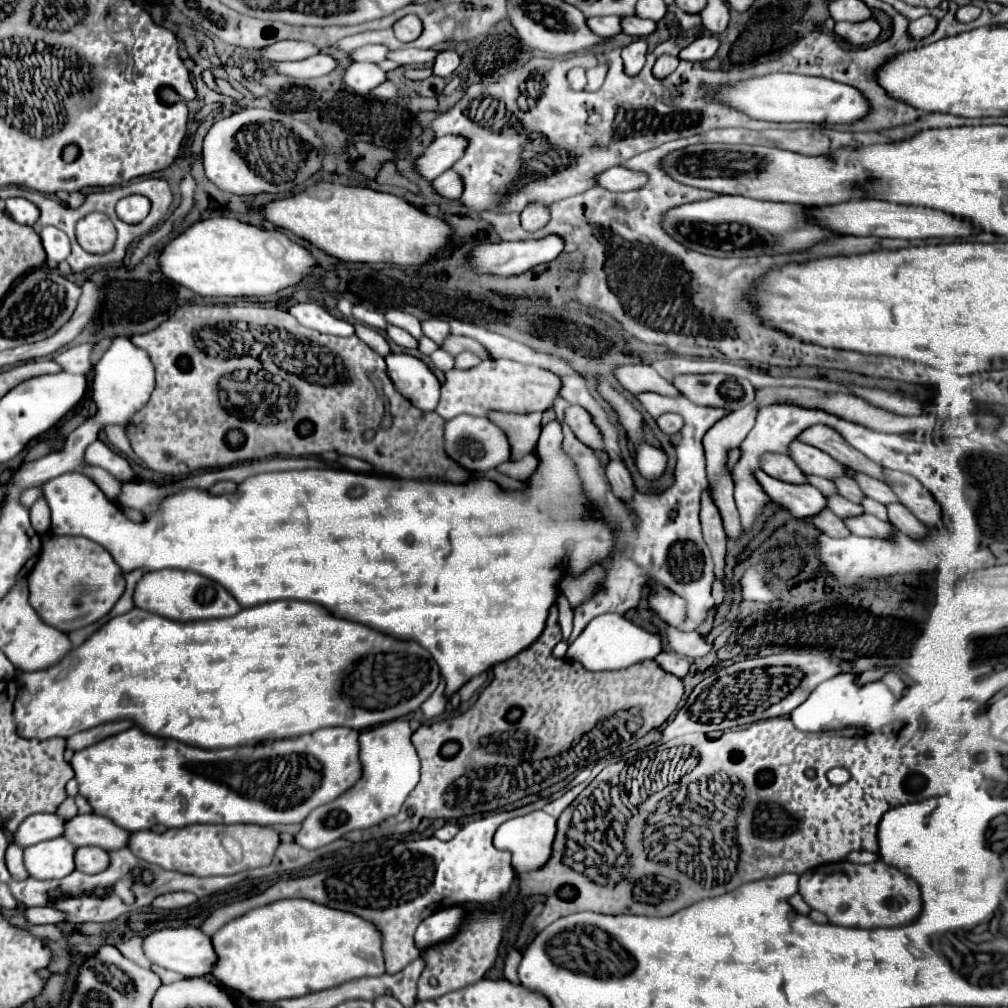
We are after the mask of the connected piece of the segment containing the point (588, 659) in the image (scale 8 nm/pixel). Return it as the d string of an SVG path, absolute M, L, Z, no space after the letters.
M602 614L594 618L584 632L568 646L566 658L580 662L586 670L620 670L642 660L652 660L662 652L662 642L658 634L650 634L626 620L620 614Z

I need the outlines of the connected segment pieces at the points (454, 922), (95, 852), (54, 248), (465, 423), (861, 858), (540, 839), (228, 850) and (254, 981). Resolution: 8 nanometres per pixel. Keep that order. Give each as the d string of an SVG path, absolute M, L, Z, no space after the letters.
M460 906L446 908L446 910L440 910L440 912L428 916L418 926L416 936L414 936L418 950L428 948L430 944L438 944L438 942L454 936L454 932L458 932L458 928L462 924L462 918L464 918L464 910Z
M86 846L86 848L78 848L74 854L74 862L76 862L76 870L84 872L84 874L98 874L102 870L108 868L108 852L96 846Z
M44 226L42 232L40 232L40 238L42 238L42 244L44 244L44 250L48 254L48 260L52 262L62 262L68 258L70 254L70 240L68 236L54 228L54 226Z
M460 414L444 424L444 450L454 462L470 472L486 472L506 462L510 456L510 446L502 430L496 424L490 424L488 418L478 418L470 414Z
M860 850L860 852L850 852L848 856L848 862L856 862L856 864L870 864L870 862L876 862L878 856L874 852L866 852L866 850Z
M534 810L526 816L518 816L504 822L494 834L494 846L498 850L508 850L512 854L512 866L516 872L528 872L540 868L550 858L554 834L556 834L556 818L546 814L544 810Z
M194 824L194 826L184 826L184 828L174 828L174 830L166 830L164 834L156 834L152 830L142 830L142 832L134 832L130 834L128 840L128 848L140 858L146 860L150 864L156 864L164 870L174 870L174 872L182 872L182 874L192 874L192 876L228 876L234 872L244 872L250 868L260 868L270 864L276 846L280 844L278 832L266 828L266 826L220 826L220 824Z
M302 898L254 908L224 924L210 938L218 956L212 970L216 982L256 1002L304 996L358 976L384 974L382 942L370 922Z

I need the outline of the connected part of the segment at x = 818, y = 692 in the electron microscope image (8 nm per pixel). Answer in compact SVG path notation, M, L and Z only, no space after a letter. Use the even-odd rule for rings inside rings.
M838 674L822 684L808 696L804 704L800 704L792 714L790 720L798 730L802 732L820 732L820 730L834 730L840 726L856 726L856 728L868 728L868 730L878 730L894 720L904 718L900 714L900 704L890 690L874 690L874 682L868 682L864 686L856 684L856 680L848 678L846 674ZM868 690L868 694L866 694Z

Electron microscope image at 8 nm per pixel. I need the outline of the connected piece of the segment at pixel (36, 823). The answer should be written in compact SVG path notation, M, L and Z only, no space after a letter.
M32 814L28 816L12 836L12 842L20 848L28 848L42 840L52 840L62 834L64 820L58 814Z

